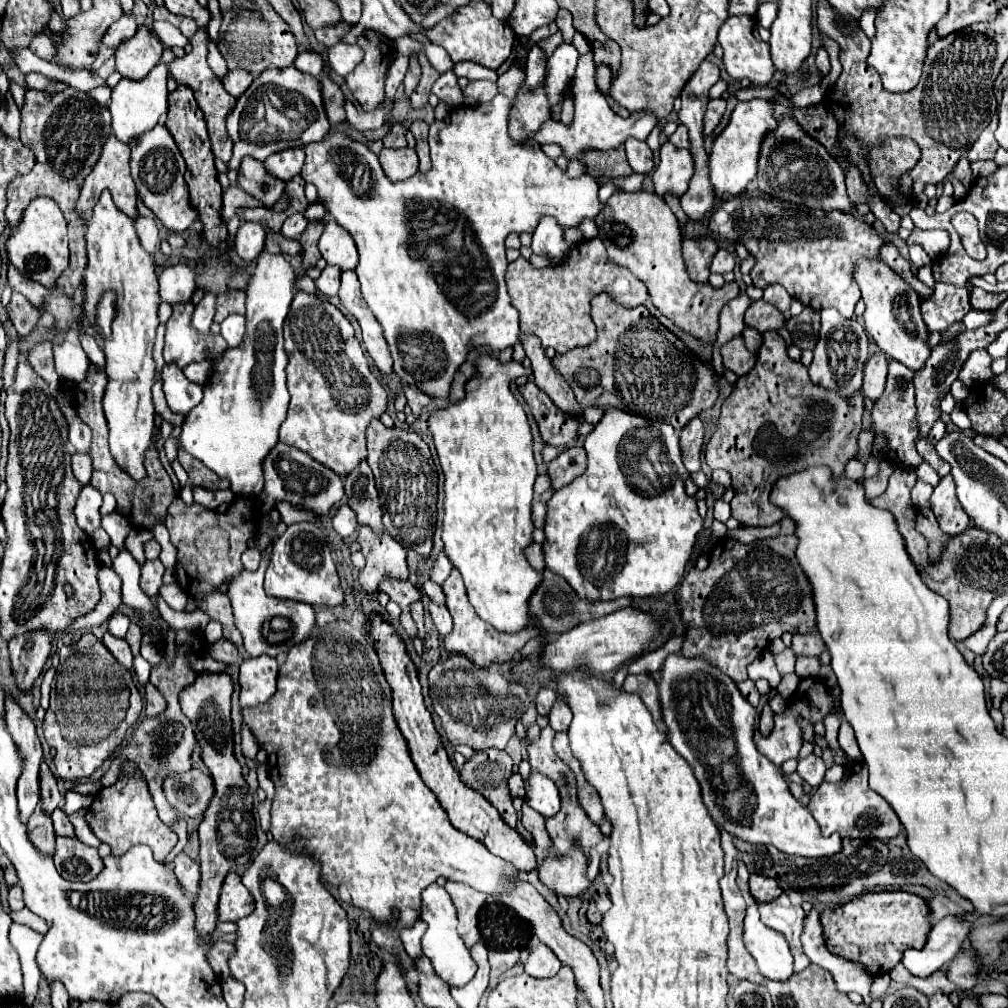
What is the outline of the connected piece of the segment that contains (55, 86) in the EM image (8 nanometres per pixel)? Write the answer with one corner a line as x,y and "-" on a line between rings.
30,73
25,76
28,89
36,89
40,91
46,91
49,93
58,93
69,87
68,84
50,80
49,78
36,73

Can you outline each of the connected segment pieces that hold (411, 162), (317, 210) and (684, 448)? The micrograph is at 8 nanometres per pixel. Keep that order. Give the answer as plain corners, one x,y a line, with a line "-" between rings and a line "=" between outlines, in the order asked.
383,149
379,163
391,181
405,181
417,173
417,155
413,149
=
313,203
307,207
307,211
303,215
309,223
321,223
325,217
325,209
321,209
321,203
=
693,417
681,431
679,431
679,445
681,445
681,459
689,473
701,469
699,453
703,445
703,425
699,417

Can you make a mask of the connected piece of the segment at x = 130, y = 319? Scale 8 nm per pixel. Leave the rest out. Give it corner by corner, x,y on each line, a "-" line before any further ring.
103,191
97,205
87,221
87,271
85,271
85,303
83,309
87,317
95,317
95,307
105,289
119,291
117,317
111,325
111,339
101,341
105,351
105,371
109,375
109,385
103,397
103,411
109,423
109,447
119,467
123,467
137,481
145,477
143,455
151,443
153,435
153,395
151,387
155,383
153,365
153,343
155,331
159,327
157,319
157,273
155,259
139,243
135,223
127,217
111,199
109,191

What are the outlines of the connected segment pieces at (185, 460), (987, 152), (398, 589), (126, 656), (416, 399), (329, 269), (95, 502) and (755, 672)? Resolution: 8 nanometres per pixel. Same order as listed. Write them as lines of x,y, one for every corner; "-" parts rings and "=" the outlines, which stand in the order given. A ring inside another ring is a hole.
179,447
179,461
181,461
183,469
185,469
187,475
189,475
191,487
203,487
203,489
209,489
209,491
229,489
229,481
217,477
209,467
201,465
201,461
189,457
187,453
181,453
181,447
=
997,115
991,119
991,123
987,125
987,129
979,135
979,139
975,141
975,145
969,149
967,153
967,159
973,163
973,161
979,161
979,159
993,159
995,151
997,151
997,141
993,137
997,129
=
385,577
379,583
379,587
381,587
381,591
385,591
391,597
391,601
401,605
401,617
399,617
401,625
407,629
407,633
411,637
415,637
415,621
409,615
409,605
413,601
423,601
425,599
423,593
415,585
411,585
409,581
399,581
395,577
=
105,633
103,645
113,653
113,657
115,657
123,667
127,667
127,671
133,669
133,653
131,653
131,649
129,649
129,645
127,645
125,639
119,639
119,637
113,637
113,635
=
403,385
403,393
407,397
407,405
411,407
413,415
417,417
419,411
431,401
431,397
427,393
421,393
421,389
417,389
415,385
=
327,265
321,273
321,277
315,281
317,283
317,289
327,295
327,297
337,297
337,291
339,291
339,277
341,277
341,269
333,267
333,265
=
85,485
75,505
75,517
77,517
77,525
87,535
93,535
97,529
101,529
99,507
101,507
101,493
91,485
=
763,653
761,657
757,657
757,659
747,666
747,673
748,678
753,681
767,679
773,689
781,683
781,675
779,675
779,671
775,667
775,661
773,661
771,653

